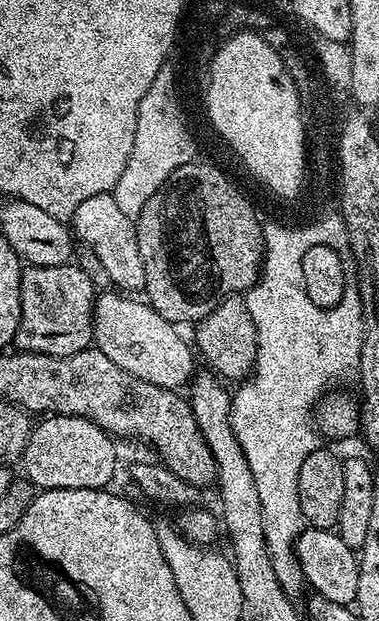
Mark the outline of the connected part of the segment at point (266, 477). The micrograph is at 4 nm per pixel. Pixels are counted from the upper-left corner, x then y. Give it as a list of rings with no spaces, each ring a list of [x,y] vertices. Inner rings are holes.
[[[336,221],[323,222],[322,225],[314,226],[314,229],[306,229],[305,232],[289,232],[284,226],[267,229],[270,259],[263,262],[263,272],[259,281],[245,295],[247,311],[255,324],[259,344],[255,369],[249,380],[240,385],[244,386],[239,391],[234,391],[231,399],[233,430],[245,452],[245,458],[249,460],[249,466],[253,468],[253,480],[259,482],[261,518],[265,524],[269,560],[273,564],[273,572],[277,572],[277,580],[281,580],[281,588],[285,588],[285,592],[292,596],[298,596],[305,590],[301,564],[295,551],[297,540],[305,529],[301,496],[297,496],[297,476],[301,476],[301,464],[305,456],[309,456],[309,452],[320,449],[321,446],[321,434],[317,429],[317,418],[313,411],[328,391],[338,387],[335,385],[350,370],[352,373],[358,367],[363,342],[361,292],[349,292],[356,264],[349,264],[349,260],[339,252],[339,248],[335,248],[335,244],[350,244],[350,240],[341,240],[337,232],[341,232],[341,225]],[[307,288],[337,290],[341,292],[341,300],[336,306],[318,306],[311,299]]]

